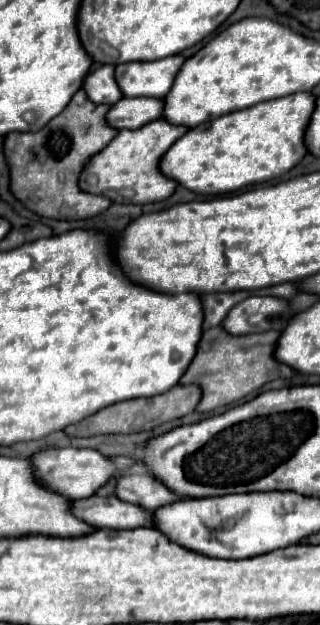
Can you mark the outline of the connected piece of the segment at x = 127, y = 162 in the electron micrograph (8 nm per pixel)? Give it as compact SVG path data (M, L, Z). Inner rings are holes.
M153 120L137 130L121 130L101 152L97 152L79 176L79 186L83 192L101 194L117 204L147 204L159 202L173 194L177 182L165 178L159 172L159 158L169 150L169 146L181 138L189 128L173 126L165 120Z

